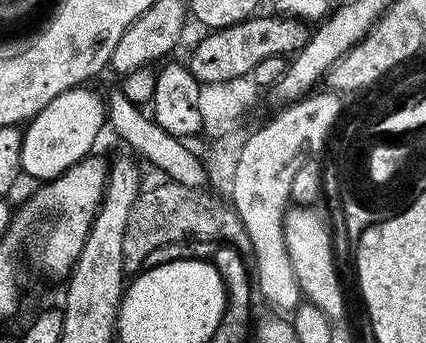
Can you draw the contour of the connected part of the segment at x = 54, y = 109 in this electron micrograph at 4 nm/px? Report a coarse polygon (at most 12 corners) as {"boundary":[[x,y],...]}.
{"boundary":[[81,85],[23,128],[25,176],[59,179],[95,148],[106,103]]}

